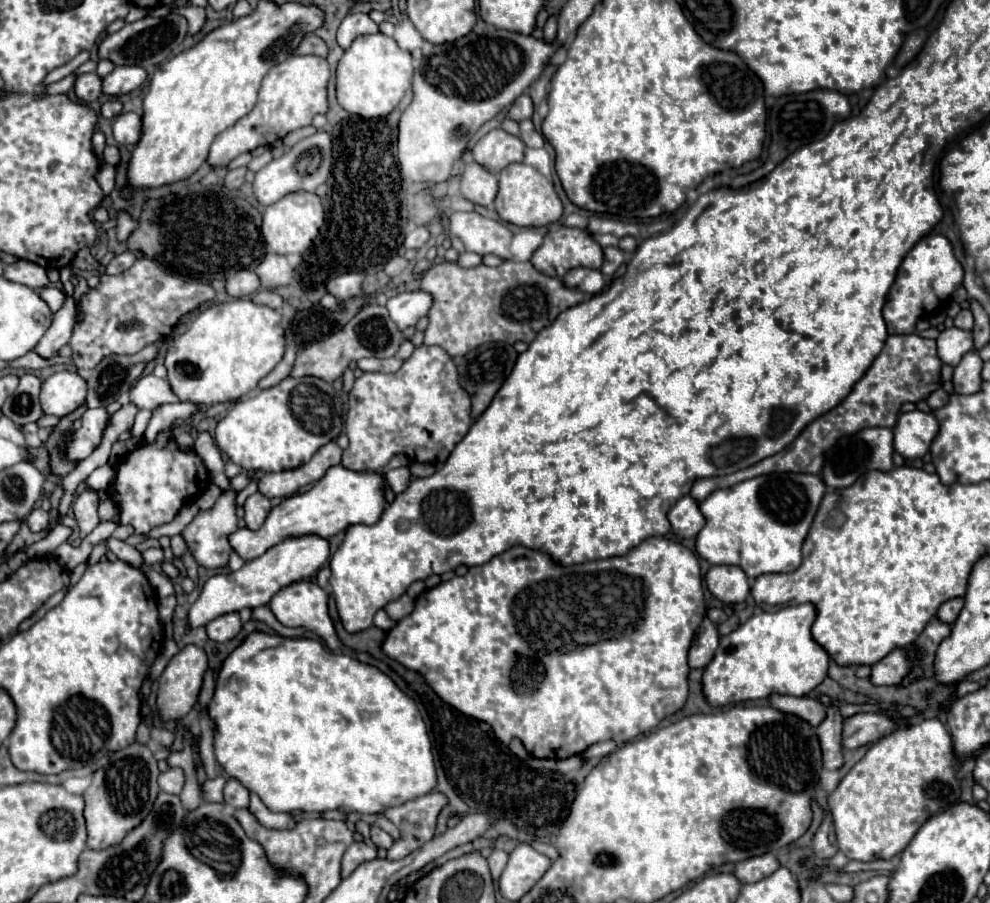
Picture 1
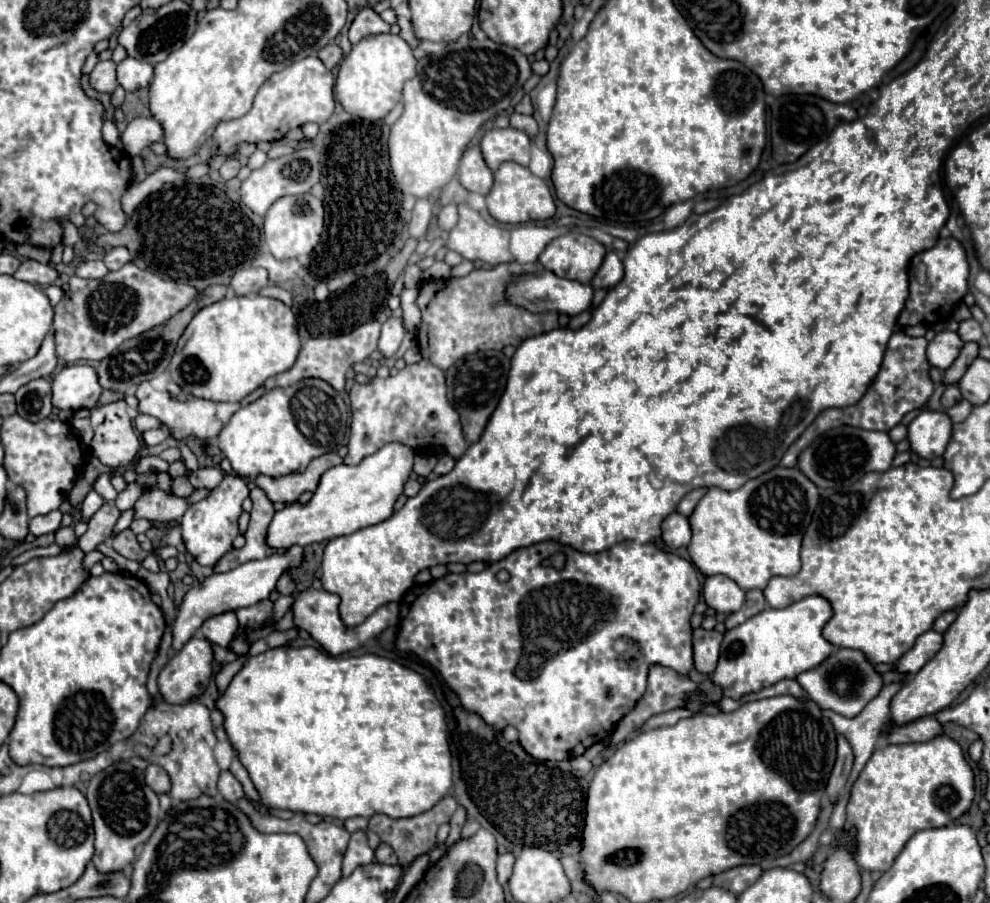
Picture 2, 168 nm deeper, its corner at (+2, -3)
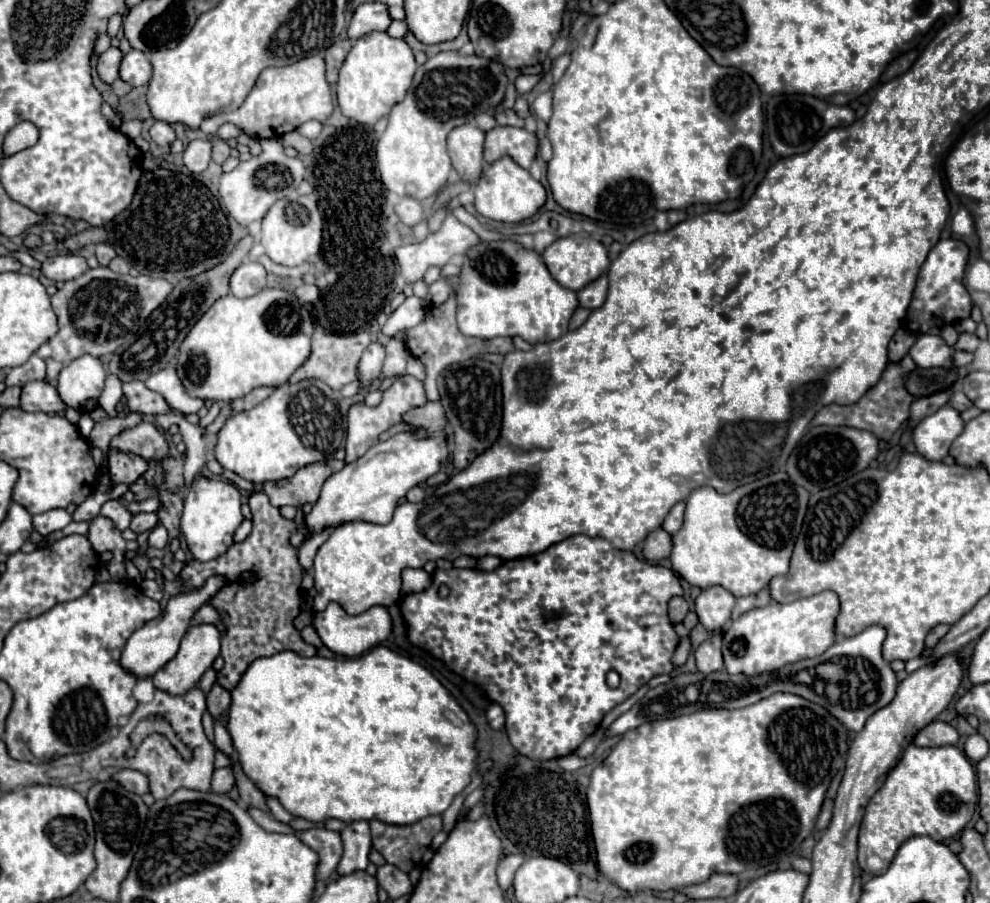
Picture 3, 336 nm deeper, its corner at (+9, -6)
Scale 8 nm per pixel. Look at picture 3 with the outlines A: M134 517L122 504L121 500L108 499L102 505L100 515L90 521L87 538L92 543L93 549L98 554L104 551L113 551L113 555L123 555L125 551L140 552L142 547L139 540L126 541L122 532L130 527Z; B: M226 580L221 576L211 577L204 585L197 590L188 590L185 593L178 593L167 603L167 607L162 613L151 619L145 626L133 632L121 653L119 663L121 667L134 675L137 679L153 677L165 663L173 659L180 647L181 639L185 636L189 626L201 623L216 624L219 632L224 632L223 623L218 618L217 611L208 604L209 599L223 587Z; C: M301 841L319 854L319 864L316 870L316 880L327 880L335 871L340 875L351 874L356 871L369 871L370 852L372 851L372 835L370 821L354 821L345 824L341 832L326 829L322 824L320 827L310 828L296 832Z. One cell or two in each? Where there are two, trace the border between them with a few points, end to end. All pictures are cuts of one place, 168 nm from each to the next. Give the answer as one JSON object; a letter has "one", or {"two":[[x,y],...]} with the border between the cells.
{"A":{"two":[[100,515],[108,517],[122,531]]},"B":{"two":[[207,603],[202,604],[192,614],[189,622],[190,625]]},"C":{"two":[[340,832],[343,849],[336,870]]}}

